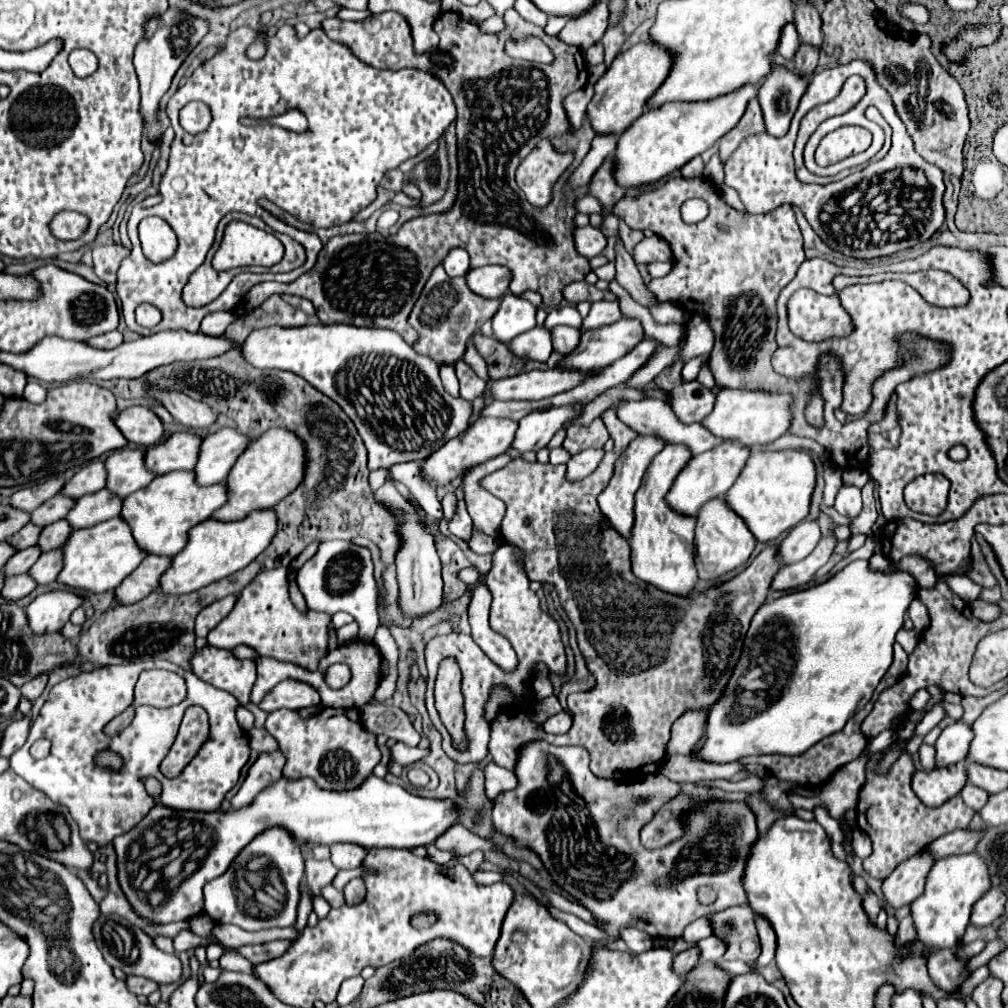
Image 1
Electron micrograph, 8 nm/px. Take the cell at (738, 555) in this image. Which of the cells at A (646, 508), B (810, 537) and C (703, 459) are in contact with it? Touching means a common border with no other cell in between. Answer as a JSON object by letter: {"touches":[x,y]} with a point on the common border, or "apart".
{"A":{"touches":[694,548]},"B":"apart","C":{"touches":[708,501]}}

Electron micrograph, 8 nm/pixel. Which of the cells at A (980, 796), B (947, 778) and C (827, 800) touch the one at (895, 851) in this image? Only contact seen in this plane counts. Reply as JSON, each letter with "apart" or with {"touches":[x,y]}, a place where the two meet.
{"A":{"touches":[966,803]},"B":{"touches":[924,803]},"C":{"touches":[863,783]}}

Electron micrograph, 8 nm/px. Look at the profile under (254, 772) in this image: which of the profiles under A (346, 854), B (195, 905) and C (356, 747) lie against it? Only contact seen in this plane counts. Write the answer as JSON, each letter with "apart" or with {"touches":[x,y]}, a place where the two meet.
{"A":"apart","B":{"touches":[257,795]},"C":{"touches":[285,759]}}

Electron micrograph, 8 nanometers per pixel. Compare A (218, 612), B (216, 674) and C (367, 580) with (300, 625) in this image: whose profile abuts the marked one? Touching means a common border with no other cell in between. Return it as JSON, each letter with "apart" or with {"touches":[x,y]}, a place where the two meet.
{"A":{"touches":[224,618]},"B":{"touches":[219,647]},"C":{"touches":[320,611]}}

